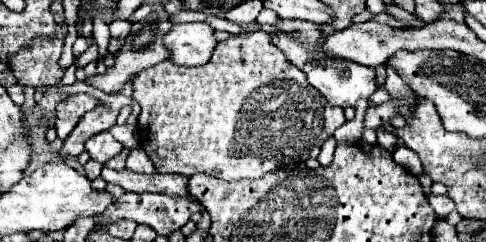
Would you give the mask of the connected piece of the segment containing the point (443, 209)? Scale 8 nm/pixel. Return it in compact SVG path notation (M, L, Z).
M429 194L427 198L429 198L429 204L431 204L431 208L437 212L439 218L447 218L449 212L455 210L453 200L449 200L449 196L447 195Z

